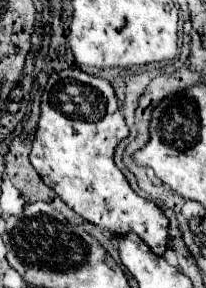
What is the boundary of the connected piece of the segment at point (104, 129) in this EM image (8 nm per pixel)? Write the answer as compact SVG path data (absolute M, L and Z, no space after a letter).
M79 69L53 73L43 91L39 129L33 141L31 163L67 207L89 223L105 229L113 237L137 233L155 255L165 255L169 237L169 219L163 211L139 197L115 167L115 147L129 135L113 87L99 77Z

